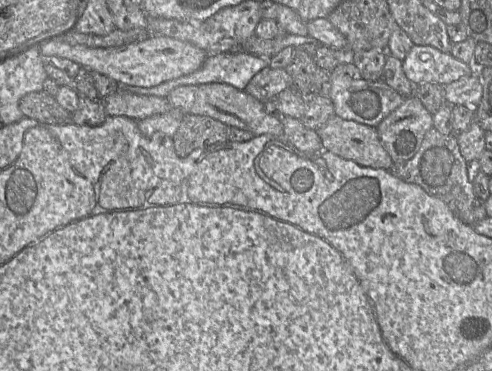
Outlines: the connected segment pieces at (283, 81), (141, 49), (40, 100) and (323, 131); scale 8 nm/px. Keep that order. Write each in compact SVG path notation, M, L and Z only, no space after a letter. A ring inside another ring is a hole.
M265 67L252 77L244 91L263 103L290 87L293 79L286 69Z
M152 33L144 41L110 48L91 48L85 45L70 45L62 39L52 40L42 44L40 52L43 57L70 59L81 67L114 79L118 84L144 88L191 74L198 70L208 57L207 52L187 41Z
M44 91L30 92L19 101L22 114L38 122L58 125L71 123L71 113L65 110L55 99Z
M335 115L316 131L323 150L360 166L389 170L394 163L383 147L376 127Z

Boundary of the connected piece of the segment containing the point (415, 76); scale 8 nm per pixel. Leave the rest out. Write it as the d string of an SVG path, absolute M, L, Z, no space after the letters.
M413 45L405 59L402 61L403 71L413 85L433 83L446 86L460 78L475 73L473 64L464 63L453 57L450 53L443 53L432 46Z

